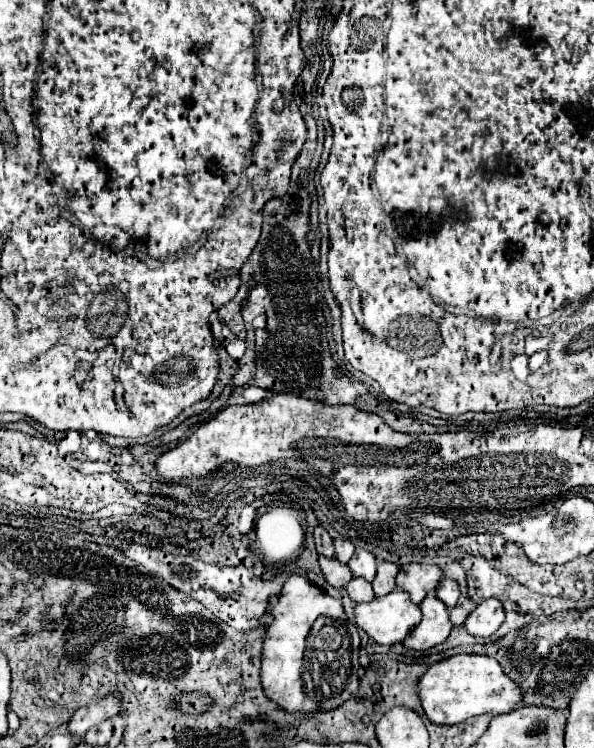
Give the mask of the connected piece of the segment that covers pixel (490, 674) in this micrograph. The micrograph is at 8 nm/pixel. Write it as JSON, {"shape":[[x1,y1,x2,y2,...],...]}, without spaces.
{"shape":[[454,655,428,667,418,679,418,699,426,717,436,725,458,725,482,713,508,713,520,707,522,691,510,681,496,659,484,655]]}

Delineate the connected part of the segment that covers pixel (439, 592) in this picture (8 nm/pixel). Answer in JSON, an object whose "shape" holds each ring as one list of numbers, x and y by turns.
{"shape":[[442,579,438,583,438,589,436,589,436,597,446,603,446,607,454,607,458,603,458,597,460,597,460,589,458,589,458,583,452,581,452,579]]}

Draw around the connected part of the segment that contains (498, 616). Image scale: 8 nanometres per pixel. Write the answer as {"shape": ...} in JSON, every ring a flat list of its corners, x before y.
{"shape":[[498,599,482,601,464,621,464,627,474,637,490,637,504,623,504,609]]}

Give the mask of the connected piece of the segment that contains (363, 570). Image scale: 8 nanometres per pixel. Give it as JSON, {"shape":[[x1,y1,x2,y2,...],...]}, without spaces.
{"shape":[[356,549,354,557,348,561,348,567,356,577,364,577,366,581,372,581,376,575,376,559,366,549]]}

